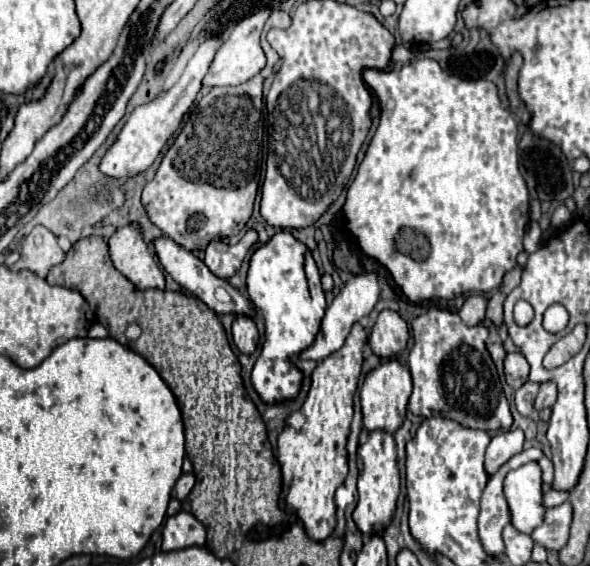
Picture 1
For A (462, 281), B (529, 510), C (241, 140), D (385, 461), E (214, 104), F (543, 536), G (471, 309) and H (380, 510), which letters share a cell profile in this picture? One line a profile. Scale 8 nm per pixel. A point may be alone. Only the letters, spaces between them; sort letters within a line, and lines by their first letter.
A
B
C E
D H
F
G

